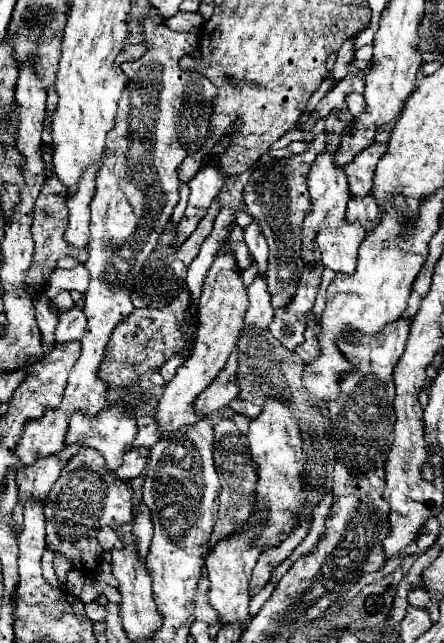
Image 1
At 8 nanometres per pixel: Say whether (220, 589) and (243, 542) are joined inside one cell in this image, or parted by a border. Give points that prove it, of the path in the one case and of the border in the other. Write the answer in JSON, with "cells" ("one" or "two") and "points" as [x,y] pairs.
{"cells":"one","points":[[233,565]]}

